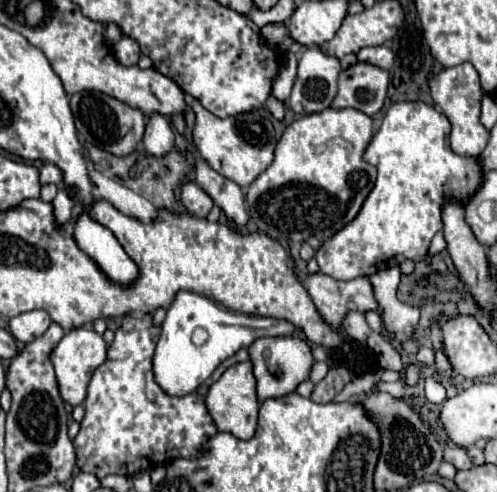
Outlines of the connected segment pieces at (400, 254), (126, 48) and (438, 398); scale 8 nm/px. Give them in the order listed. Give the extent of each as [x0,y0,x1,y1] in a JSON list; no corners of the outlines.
[[315,101,481,279],[113,35,141,65],[425,375,447,403]]

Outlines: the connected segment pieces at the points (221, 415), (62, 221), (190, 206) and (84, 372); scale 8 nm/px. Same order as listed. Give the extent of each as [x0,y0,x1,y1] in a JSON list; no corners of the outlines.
[[205,363,259,439],[53,187,75,229],[179,183,213,219],[51,327,107,407]]

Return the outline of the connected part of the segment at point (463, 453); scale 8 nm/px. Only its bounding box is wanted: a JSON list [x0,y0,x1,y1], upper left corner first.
[444,445,472,470]

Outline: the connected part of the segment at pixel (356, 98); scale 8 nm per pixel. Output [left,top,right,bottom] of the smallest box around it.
[333,63,389,115]

